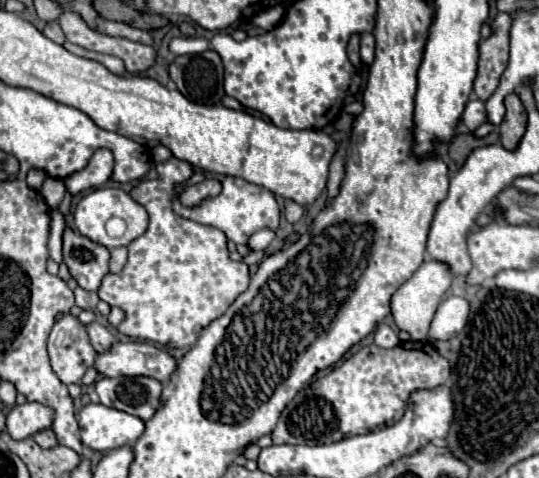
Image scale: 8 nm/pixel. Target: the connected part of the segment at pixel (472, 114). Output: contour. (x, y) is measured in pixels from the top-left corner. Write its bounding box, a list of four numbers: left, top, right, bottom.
[462,99,488,131]

